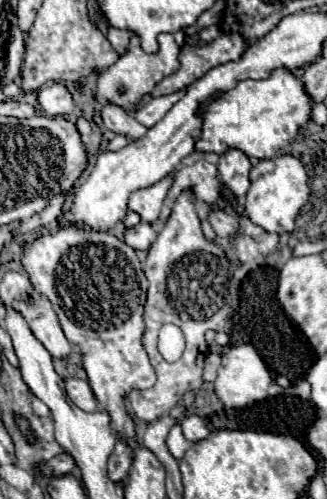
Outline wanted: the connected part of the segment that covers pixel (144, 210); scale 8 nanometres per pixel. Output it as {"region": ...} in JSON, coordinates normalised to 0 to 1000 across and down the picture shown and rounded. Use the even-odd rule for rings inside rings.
{"region":[[[514,351],[495,363],[483,363],[477,371],[404,387],[404,395],[391,403],[391,419],[422,427],[434,435],[434,447],[471,447],[489,431],[495,403],[502,403],[520,371],[526,371],[526,355]]]}

